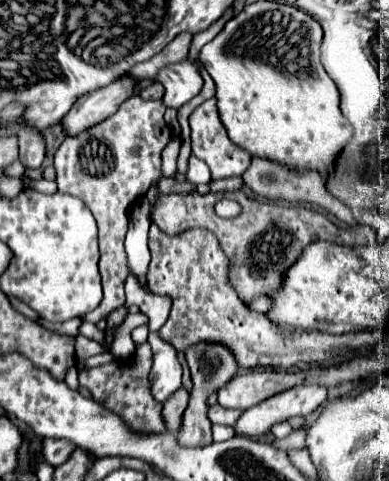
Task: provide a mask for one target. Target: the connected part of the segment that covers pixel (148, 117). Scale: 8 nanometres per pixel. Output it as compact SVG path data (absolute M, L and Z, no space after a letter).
M139 95L129 97L107 121L77 137L65 137L55 153L59 191L83 199L99 229L99 273L103 279L103 299L95 311L83 317L87 321L97 323L125 301L123 283L129 277L127 255L123 251L129 221L127 211L147 193L151 183L161 179L161 151L171 139L171 129L163 121L163 113L163 101L145 101Z

